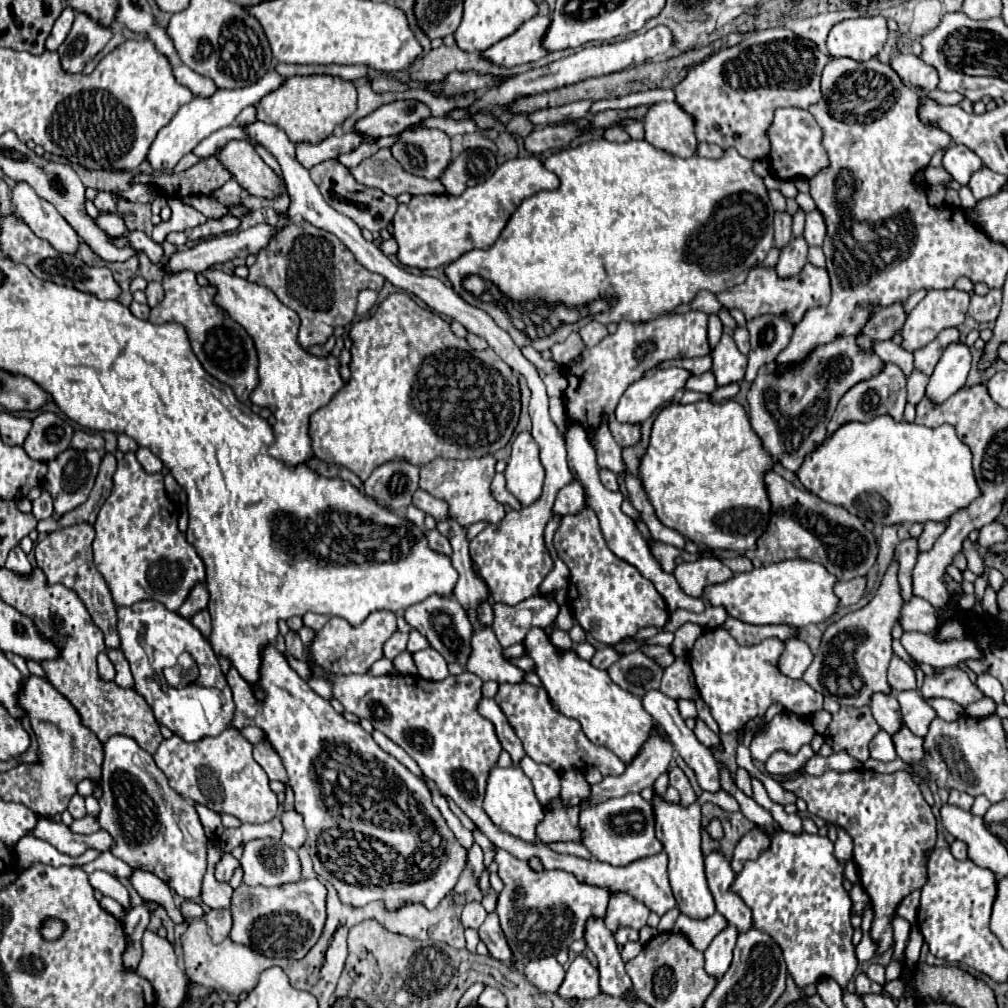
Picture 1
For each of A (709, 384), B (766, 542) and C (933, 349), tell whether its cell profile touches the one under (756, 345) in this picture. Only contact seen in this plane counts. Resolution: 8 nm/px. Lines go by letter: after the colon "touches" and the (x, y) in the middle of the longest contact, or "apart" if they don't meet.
A: apart
B: apart
C: apart

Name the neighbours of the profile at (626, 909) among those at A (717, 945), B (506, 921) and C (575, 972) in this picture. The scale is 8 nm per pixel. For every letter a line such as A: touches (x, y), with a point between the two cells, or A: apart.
A: apart
B: touches (607, 904)
C: apart

